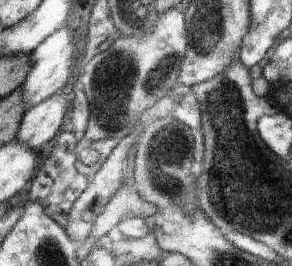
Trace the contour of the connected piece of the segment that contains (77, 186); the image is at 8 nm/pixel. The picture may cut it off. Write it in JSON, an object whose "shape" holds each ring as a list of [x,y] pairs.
{"shape":[[[63,132],[60,136],[57,136],[57,141],[50,146],[46,157],[43,159],[41,168],[37,170],[36,179],[33,180],[29,191],[29,201],[43,205],[44,212],[63,228],[68,226],[69,212],[73,204],[85,192],[85,188],[91,182],[87,176],[77,171],[77,144],[78,141],[71,132]]]}

